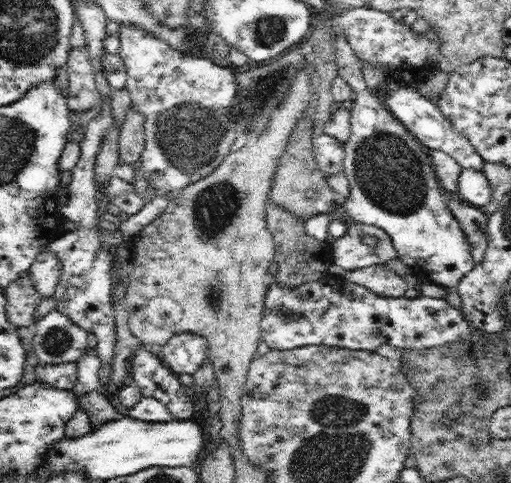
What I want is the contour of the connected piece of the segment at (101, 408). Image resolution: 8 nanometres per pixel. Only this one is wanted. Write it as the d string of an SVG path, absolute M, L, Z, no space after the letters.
M89 390L78 396L79 409L84 410L93 428L121 418L123 415L109 402L109 394L103 391Z

